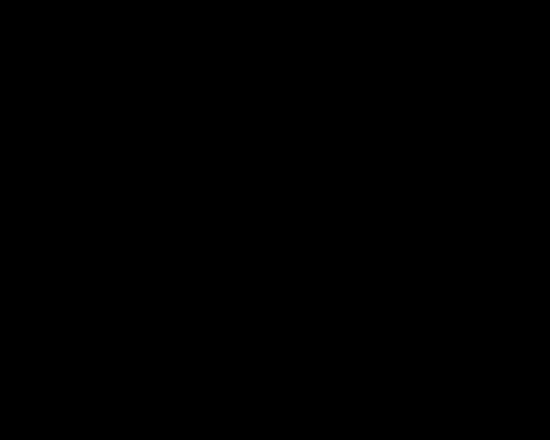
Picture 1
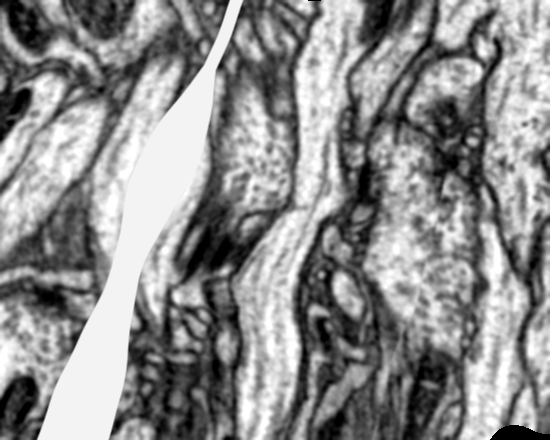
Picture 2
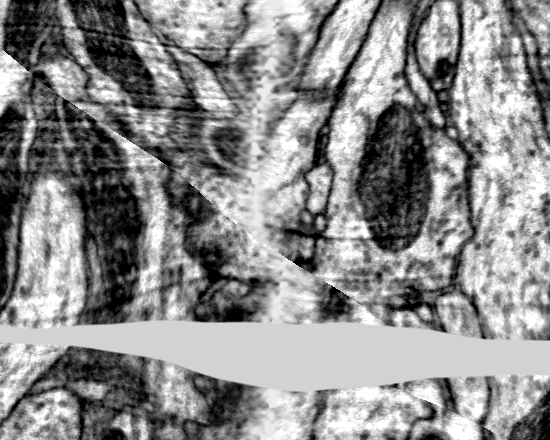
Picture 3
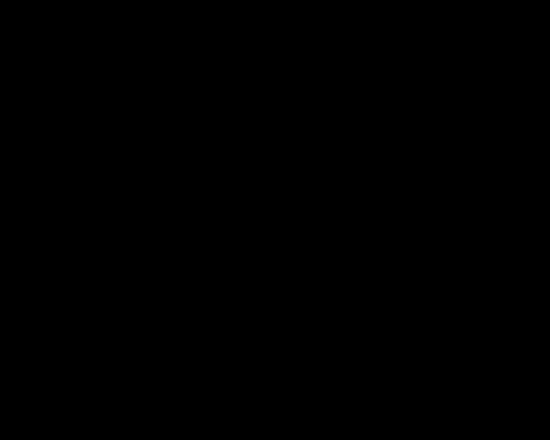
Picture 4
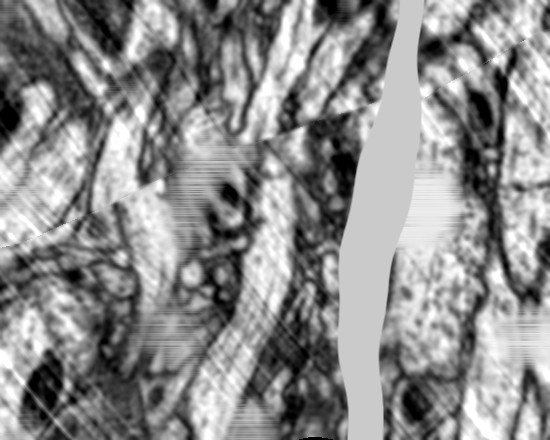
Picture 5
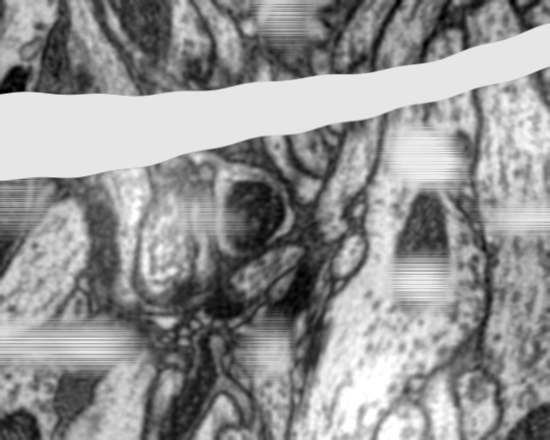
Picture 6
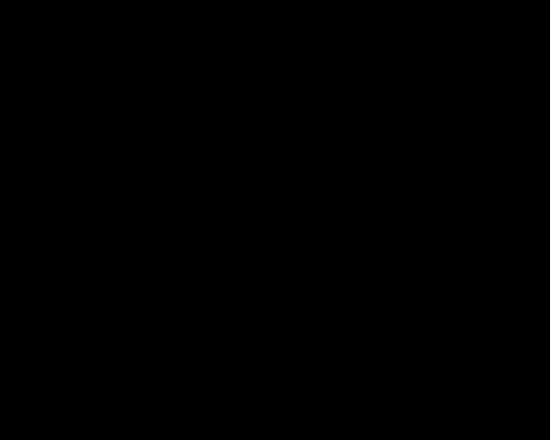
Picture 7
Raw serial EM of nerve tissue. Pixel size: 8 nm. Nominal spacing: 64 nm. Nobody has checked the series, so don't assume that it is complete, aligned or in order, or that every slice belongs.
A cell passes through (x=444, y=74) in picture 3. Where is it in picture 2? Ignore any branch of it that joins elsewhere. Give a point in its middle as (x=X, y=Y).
(x=441, y=104)

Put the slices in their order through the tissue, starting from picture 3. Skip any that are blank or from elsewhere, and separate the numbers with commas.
3, 6, 5, 2

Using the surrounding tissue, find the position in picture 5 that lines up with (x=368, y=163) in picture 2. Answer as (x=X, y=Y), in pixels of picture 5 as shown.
(x=349, y=134)

